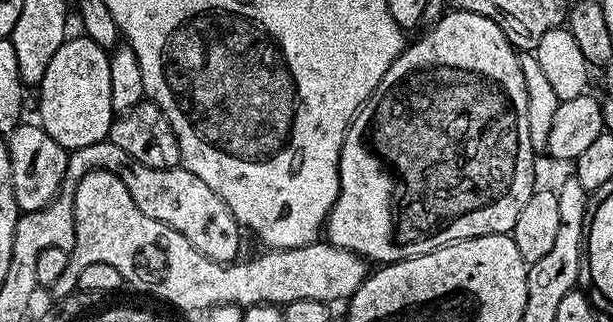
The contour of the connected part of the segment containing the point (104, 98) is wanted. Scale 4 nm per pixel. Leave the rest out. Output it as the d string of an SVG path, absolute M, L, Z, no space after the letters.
M77 34L77 37L67 38L55 50L55 58L51 58L51 63L47 66L47 74L43 74L43 82L39 86L41 92L41 117L39 123L41 127L59 142L67 150L82 148L99 143L106 139L109 128L115 119L115 113L111 106L111 66L109 65L109 52L101 48L91 38L84 34Z

